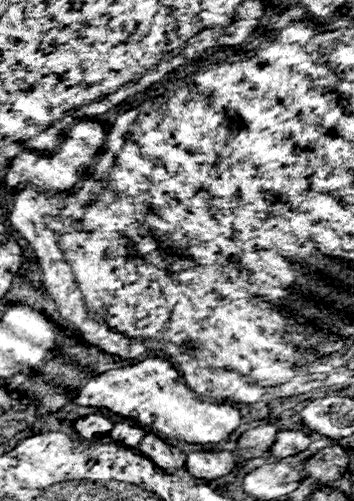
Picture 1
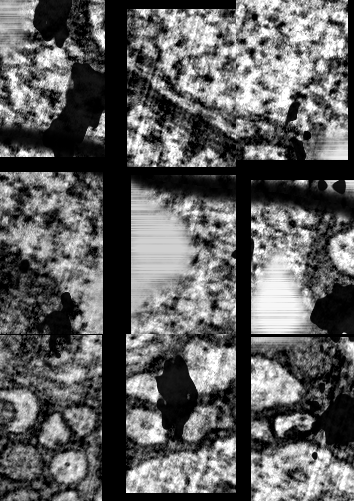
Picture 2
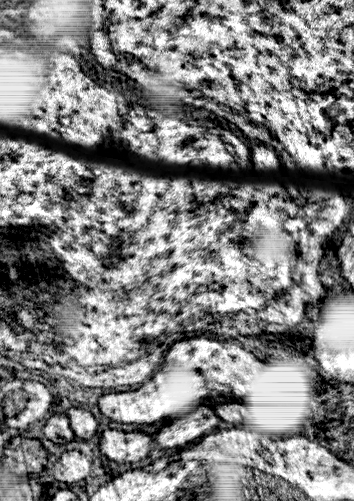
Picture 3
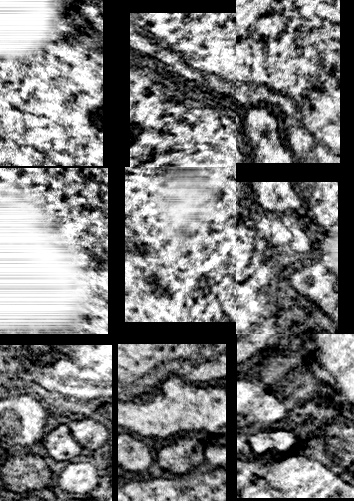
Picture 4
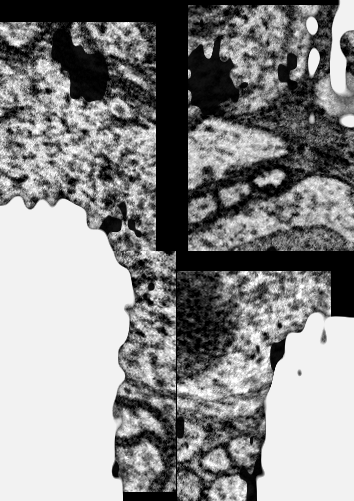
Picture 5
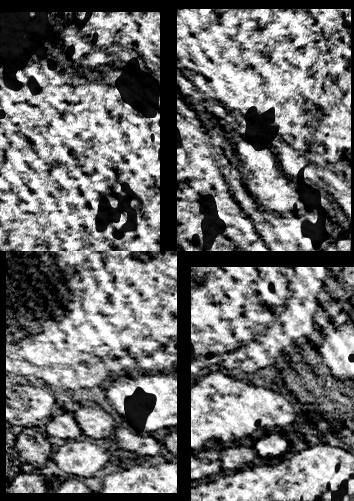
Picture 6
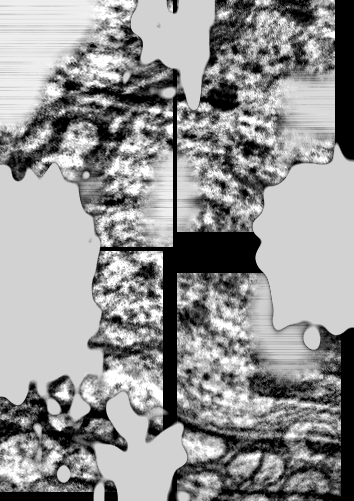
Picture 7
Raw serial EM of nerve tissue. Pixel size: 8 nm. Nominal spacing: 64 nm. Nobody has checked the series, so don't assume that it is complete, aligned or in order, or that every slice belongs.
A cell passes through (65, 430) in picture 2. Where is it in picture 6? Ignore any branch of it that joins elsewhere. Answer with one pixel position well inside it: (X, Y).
(64, 427)

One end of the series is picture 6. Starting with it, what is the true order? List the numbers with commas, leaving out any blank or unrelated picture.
6, 5, 1, 3, 7, 4, 2

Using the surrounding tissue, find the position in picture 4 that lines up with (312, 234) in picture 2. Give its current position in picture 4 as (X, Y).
(272, 266)

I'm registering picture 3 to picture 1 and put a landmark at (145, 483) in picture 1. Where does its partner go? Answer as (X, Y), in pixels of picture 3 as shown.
(212, 458)

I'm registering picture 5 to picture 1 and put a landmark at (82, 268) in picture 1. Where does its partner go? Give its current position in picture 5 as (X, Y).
(279, 32)

